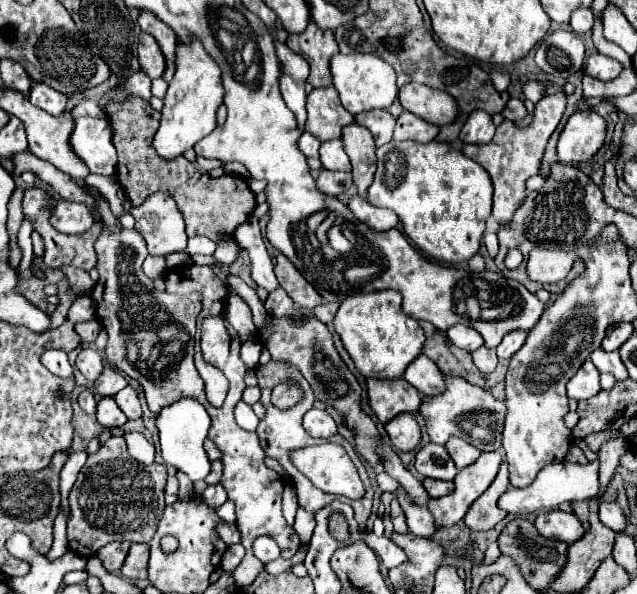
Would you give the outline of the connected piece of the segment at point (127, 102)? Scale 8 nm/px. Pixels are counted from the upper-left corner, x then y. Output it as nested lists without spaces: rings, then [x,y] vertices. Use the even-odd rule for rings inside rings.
[[[125,97],[119,101],[111,101],[105,107],[105,115],[113,127],[113,143],[119,155],[115,175],[119,185],[131,199],[133,207],[141,205],[155,191],[167,191],[177,201],[177,207],[185,217],[187,235],[189,237],[205,235],[211,237],[215,243],[231,241],[235,229],[247,223],[249,213],[253,213],[257,203],[255,203],[255,193],[249,189],[245,177],[229,173],[219,179],[213,179],[209,173],[191,167],[193,163],[187,161],[185,157],[167,161],[157,155],[151,139],[159,129],[161,113],[155,111],[149,105],[149,101],[139,97]]]

